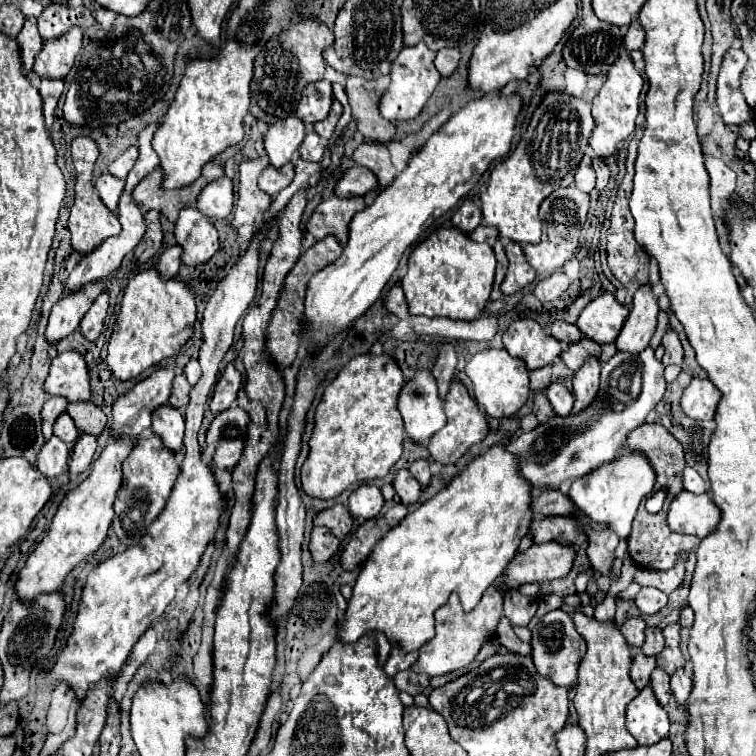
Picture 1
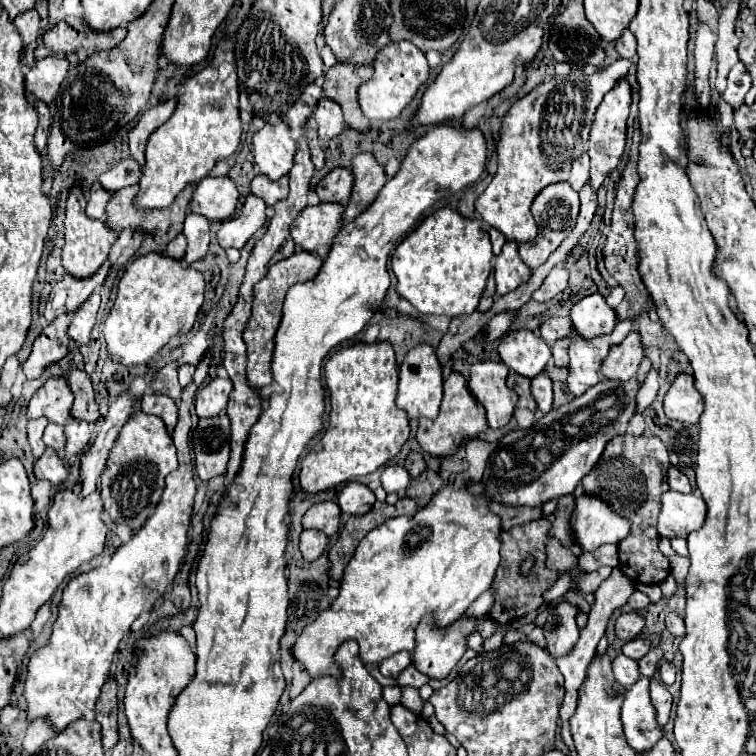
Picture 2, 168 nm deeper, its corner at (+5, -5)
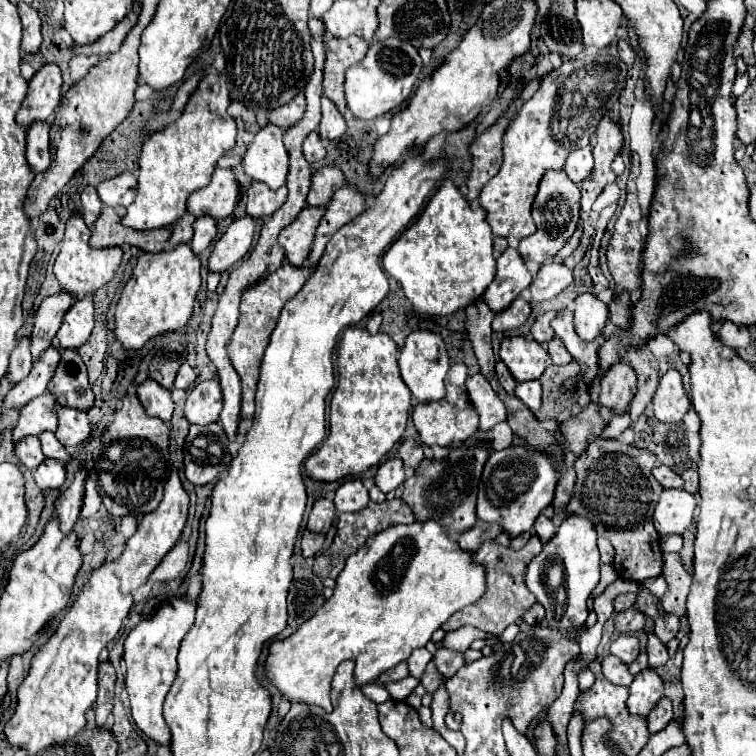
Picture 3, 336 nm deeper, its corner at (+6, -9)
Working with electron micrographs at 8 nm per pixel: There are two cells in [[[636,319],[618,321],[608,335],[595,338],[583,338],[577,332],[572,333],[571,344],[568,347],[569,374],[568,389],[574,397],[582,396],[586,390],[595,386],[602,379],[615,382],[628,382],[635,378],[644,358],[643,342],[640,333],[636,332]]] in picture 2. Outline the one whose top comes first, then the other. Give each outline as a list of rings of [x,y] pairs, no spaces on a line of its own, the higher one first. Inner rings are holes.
[[[636,319],[621,320],[610,334],[589,339],[577,332],[572,333],[568,347],[567,383],[574,397],[582,396],[586,390],[602,381],[601,367],[612,346],[622,342],[631,331],[636,331],[636,325]]]
[[[631,331],[622,342],[612,346],[601,367],[603,379],[615,382],[630,381],[636,377],[644,355],[640,333]]]

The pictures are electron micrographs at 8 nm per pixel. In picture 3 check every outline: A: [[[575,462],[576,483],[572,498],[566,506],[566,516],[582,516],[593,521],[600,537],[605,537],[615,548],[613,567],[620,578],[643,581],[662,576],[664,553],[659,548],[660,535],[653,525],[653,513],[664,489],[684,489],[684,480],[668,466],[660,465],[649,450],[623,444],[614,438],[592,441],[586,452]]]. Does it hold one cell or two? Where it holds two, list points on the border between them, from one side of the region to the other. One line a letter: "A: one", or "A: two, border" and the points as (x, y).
A: two, border (659, 465), (656, 465), (651, 472), (663, 489)

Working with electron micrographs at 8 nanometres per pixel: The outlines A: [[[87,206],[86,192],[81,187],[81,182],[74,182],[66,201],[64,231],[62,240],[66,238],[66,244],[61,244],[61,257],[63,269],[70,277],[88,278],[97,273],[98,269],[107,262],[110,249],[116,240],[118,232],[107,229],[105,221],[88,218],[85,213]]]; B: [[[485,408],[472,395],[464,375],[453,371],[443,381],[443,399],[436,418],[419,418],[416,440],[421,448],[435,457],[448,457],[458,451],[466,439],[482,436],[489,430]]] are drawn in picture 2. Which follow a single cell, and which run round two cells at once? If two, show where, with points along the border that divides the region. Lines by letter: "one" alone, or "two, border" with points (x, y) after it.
A: one
B: one

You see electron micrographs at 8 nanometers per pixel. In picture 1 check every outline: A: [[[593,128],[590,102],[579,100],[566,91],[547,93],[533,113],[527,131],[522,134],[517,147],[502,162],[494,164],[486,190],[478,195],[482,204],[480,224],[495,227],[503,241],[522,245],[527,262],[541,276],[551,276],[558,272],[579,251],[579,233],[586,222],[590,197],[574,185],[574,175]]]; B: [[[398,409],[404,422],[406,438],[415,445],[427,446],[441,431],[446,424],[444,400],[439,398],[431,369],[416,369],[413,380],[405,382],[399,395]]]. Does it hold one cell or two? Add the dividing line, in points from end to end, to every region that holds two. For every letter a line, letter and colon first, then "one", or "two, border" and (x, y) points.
A: two, border (573, 184), (557, 188), (542, 202), (537, 212), (541, 223), (540, 240), (522, 246)
B: one

